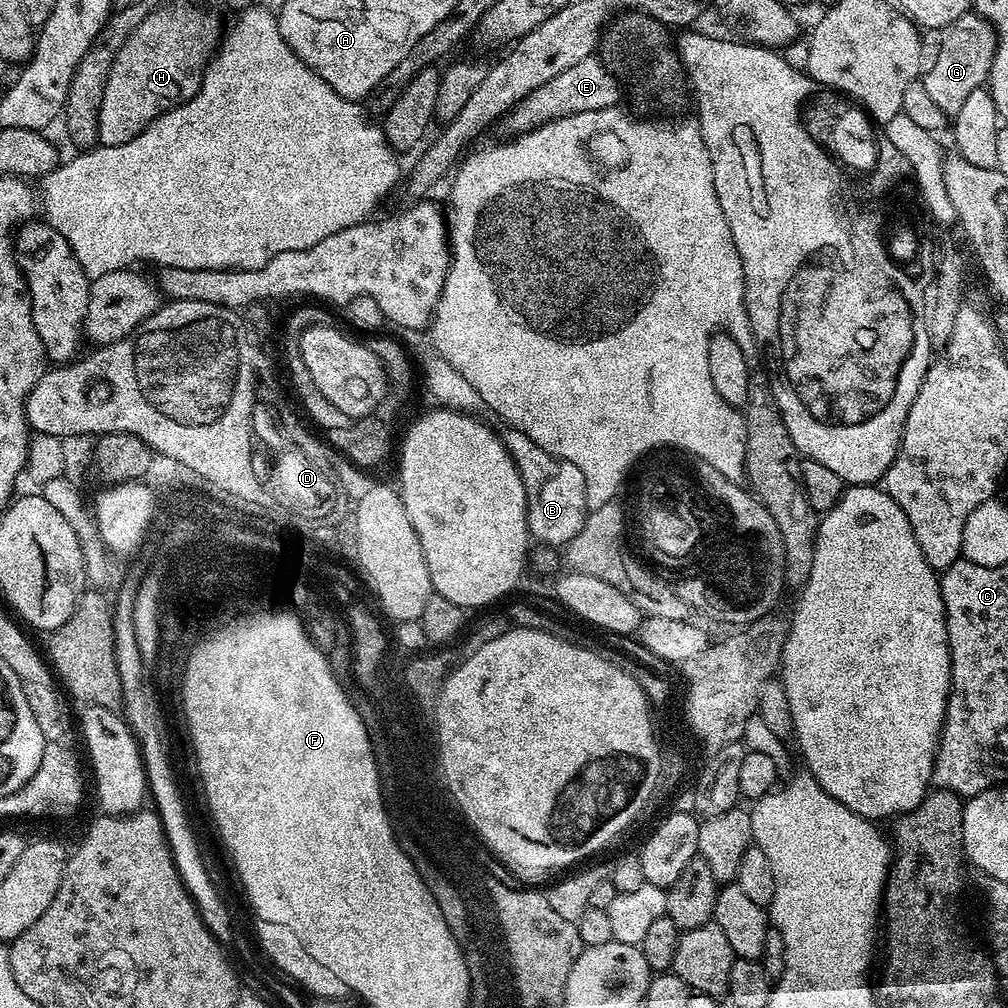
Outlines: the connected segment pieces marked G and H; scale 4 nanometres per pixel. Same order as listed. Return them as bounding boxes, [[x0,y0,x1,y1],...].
[[922,14,996,114],[98,7,210,146]]

